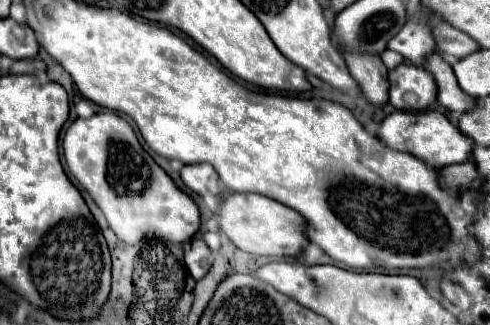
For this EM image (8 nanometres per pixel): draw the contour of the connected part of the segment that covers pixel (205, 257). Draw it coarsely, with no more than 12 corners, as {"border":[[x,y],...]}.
{"border":[[203,238],[191,240],[185,264],[201,280],[213,264],[213,254]]}

